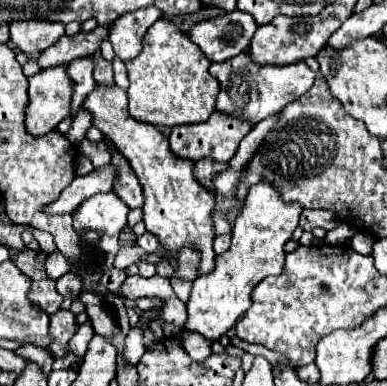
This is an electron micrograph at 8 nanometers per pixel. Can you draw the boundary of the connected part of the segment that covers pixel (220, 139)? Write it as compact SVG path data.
M215 111L209 121L205 123L197 123L197 125L179 125L179 127L173 127L171 131L171 137L169 137L169 143L171 143L171 149L179 155L179 157L185 157L189 161L195 161L197 157L213 157L217 161L229 161L233 157L233 153L237 151L241 139L255 127L255 123L249 123L245 119L237 119L237 117L231 117L227 113L221 113L221 111Z

